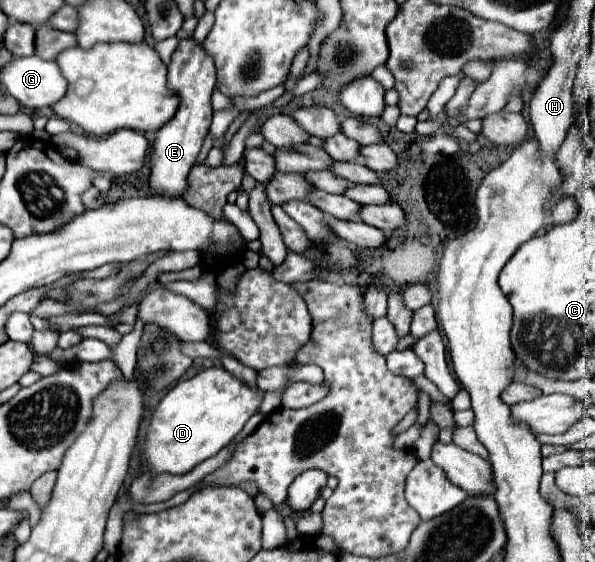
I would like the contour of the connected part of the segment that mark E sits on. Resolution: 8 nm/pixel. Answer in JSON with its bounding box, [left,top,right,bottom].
[149,39,215,197]

